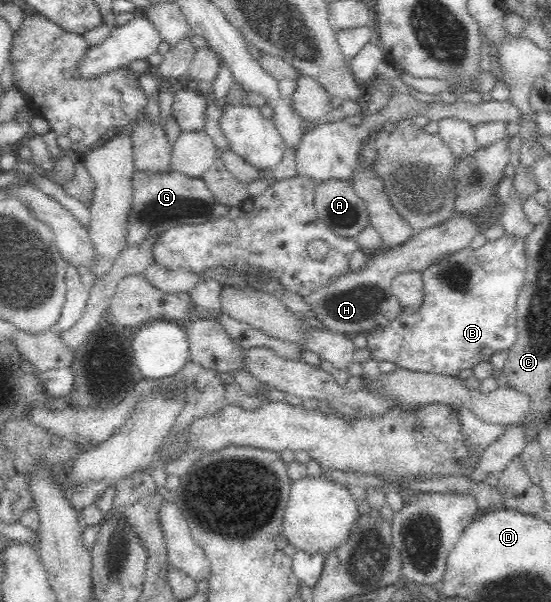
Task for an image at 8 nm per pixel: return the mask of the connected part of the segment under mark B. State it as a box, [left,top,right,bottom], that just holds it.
[365,234,527,376]

